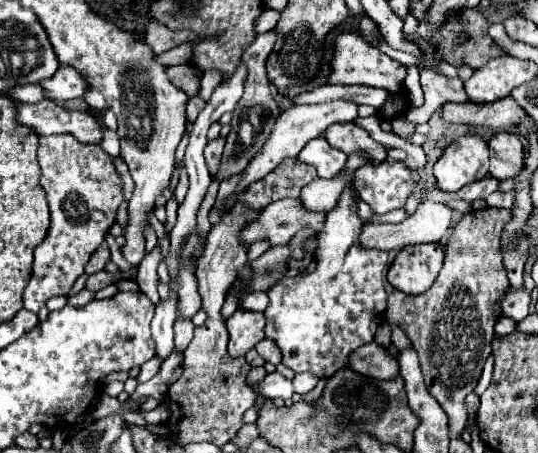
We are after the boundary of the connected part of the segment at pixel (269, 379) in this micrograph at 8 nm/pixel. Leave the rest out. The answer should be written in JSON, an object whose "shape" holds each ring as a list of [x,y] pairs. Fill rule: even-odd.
{"shape":[[[274,371],[274,373],[268,373],[264,377],[264,381],[260,383],[260,393],[264,393],[270,399],[276,399],[276,397],[290,399],[294,395],[294,387],[292,387],[290,379],[286,379],[282,373]]]}

